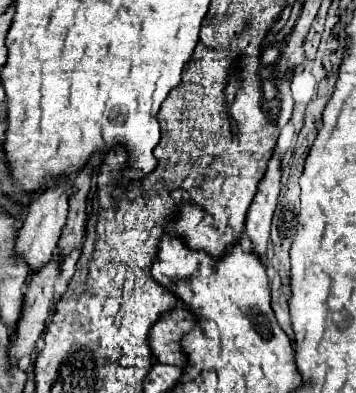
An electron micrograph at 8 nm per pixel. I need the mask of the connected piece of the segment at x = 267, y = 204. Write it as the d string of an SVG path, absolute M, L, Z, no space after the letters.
M274 148L266 174L260 180L258 192L250 204L244 228L244 234L252 240L252 250L262 258L262 262L266 262L266 244L270 240L270 222L280 194L280 176L282 172L280 172L278 148Z

